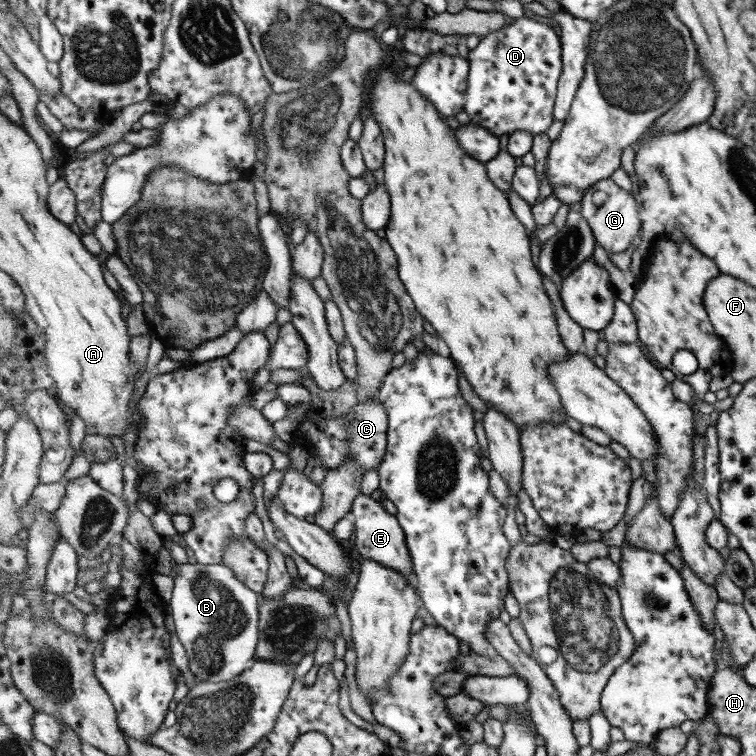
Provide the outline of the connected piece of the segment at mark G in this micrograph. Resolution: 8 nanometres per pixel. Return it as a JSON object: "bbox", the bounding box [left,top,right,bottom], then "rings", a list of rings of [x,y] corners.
{"bbox":[579,179,642,253],"rings":[[[606,179],[587,190],[579,204],[582,206],[581,212],[593,229],[598,244],[607,253],[623,252],[631,248],[631,244],[637,246],[641,237],[642,219],[640,204],[633,194],[625,192],[612,179]]]}

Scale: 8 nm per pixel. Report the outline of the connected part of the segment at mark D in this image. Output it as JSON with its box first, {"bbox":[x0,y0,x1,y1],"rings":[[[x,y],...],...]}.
{"bbox":[465,17,563,137],"rings":[[[529,17],[517,18],[509,26],[481,38],[479,44],[469,52],[469,89],[465,97],[465,109],[472,124],[488,128],[498,137],[515,131],[529,131],[533,134],[547,132],[555,122],[555,106],[558,99],[559,80],[563,75],[562,36],[544,23]]]}

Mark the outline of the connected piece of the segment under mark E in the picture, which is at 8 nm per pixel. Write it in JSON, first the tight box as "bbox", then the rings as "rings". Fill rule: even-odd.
{"bbox":[351,493,416,586],"rings":[[[359,493],[354,500],[351,517],[356,526],[355,548],[358,552],[358,559],[377,561],[381,565],[395,569],[407,576],[407,579],[416,586],[416,572],[413,571],[413,560],[411,560],[409,548],[407,548],[405,532],[396,516],[387,511],[381,501]]]}

